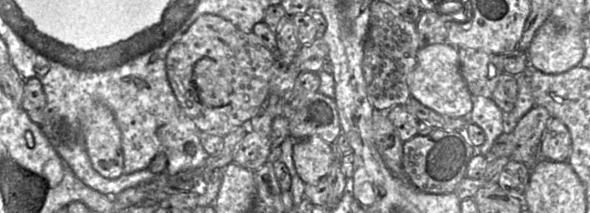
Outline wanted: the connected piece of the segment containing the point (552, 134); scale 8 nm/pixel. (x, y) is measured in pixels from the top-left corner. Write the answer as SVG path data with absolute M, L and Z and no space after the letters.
M551 118L544 130L539 147L541 159L551 162L568 161L572 149L571 134L566 125L557 118Z

